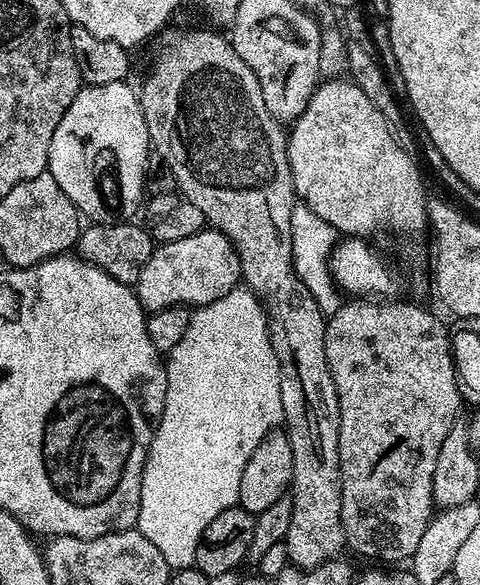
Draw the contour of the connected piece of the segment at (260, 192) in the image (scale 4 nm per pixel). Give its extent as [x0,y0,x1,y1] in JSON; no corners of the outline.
[138,31,345,569]

